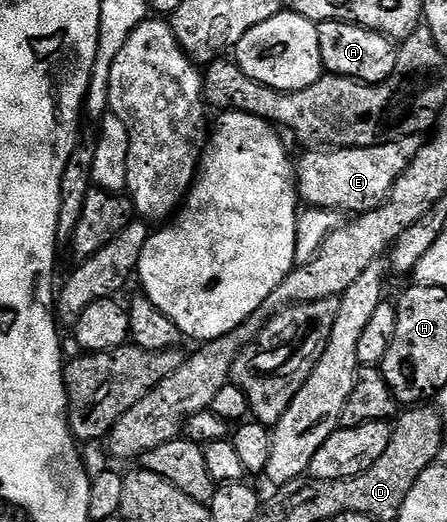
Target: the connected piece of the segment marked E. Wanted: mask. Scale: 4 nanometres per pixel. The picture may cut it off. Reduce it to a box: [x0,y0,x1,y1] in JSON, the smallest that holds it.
[295,134,423,216]

